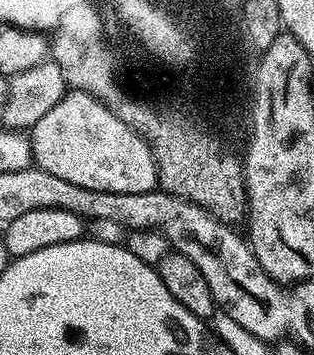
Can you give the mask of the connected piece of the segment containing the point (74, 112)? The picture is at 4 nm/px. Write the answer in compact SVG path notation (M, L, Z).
M67 91L63 98L45 115L38 119L29 130L31 156L34 164L40 169L49 171L49 175L57 175L61 179L69 179L69 183L77 183L77 187L89 187L93 191L117 191L137 195L156 188L155 160L149 148L138 135L109 107L105 107L93 95Z

